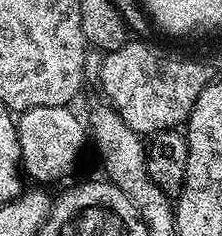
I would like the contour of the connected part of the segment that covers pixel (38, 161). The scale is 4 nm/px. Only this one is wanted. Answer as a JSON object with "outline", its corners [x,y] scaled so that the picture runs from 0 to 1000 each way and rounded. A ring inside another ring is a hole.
{"outline":[[[266,445],[261,453],[153,453],[113,462],[86,483],[72,517],[81,555],[81,606],[90,610],[90,691],[113,737],[149,750],[149,771],[252,767],[266,750],[288,750],[342,699],[342,678],[360,665],[360,644],[378,631],[378,564],[387,581],[387,530],[356,513],[324,483],[320,458]]]}

